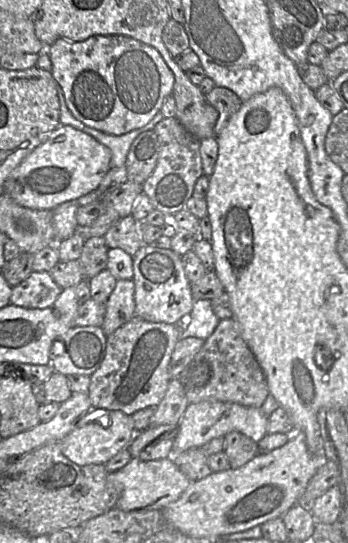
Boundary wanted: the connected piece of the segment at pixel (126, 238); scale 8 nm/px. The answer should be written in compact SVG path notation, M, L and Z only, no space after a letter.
M131 215L121 218L103 236L107 246L120 248L132 257L144 245L140 232L140 223Z

